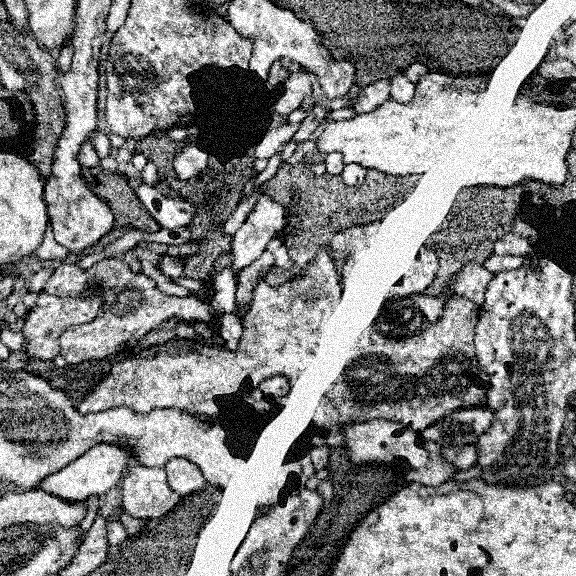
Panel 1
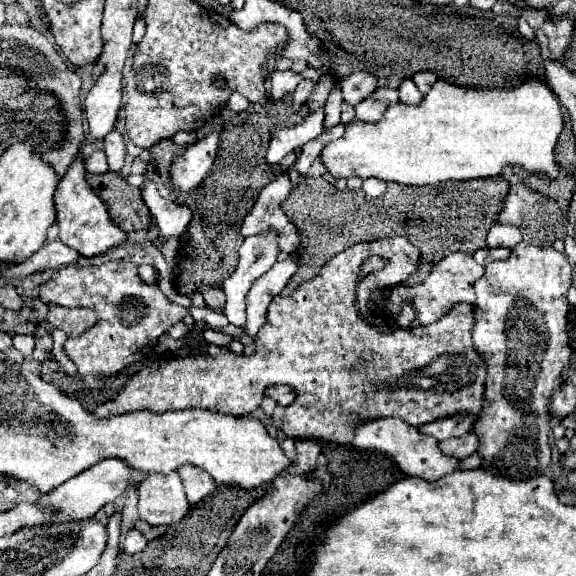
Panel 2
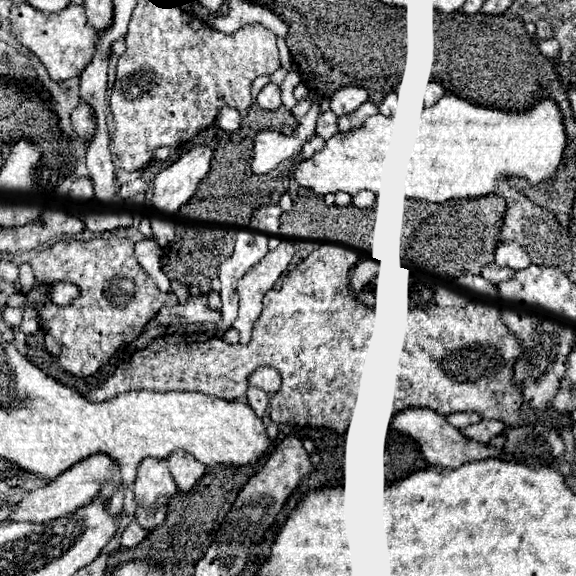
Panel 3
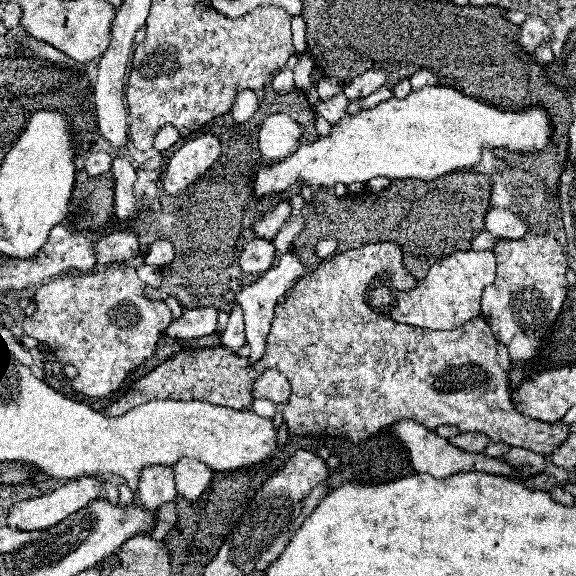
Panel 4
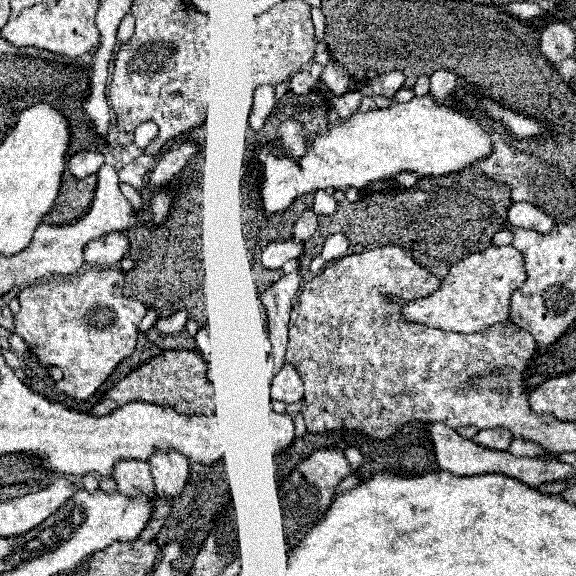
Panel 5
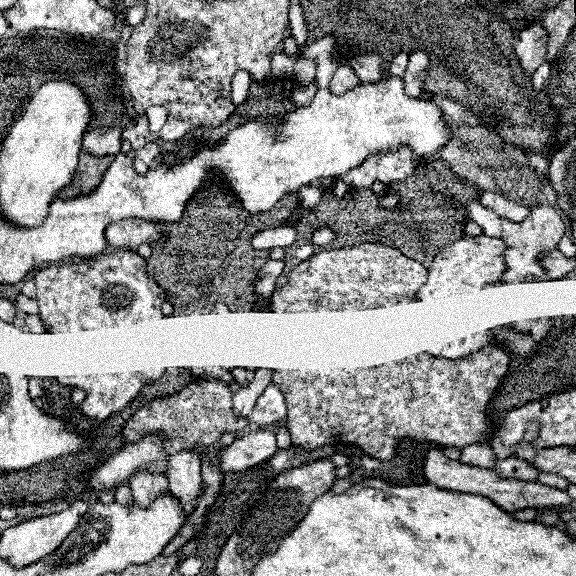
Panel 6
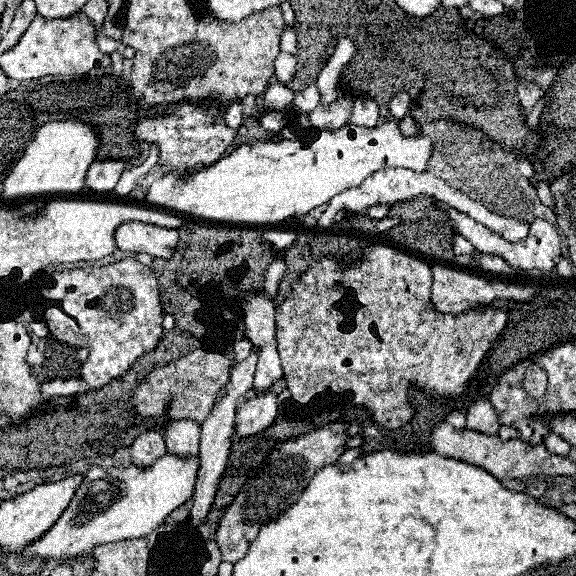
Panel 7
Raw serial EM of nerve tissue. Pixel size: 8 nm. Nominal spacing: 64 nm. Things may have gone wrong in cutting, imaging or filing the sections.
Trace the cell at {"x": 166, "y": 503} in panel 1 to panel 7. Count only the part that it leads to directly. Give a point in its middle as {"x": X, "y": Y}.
{"x": 151, "y": 445}

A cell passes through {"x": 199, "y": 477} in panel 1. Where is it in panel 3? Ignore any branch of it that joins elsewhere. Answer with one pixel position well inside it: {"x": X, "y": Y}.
{"x": 186, "y": 471}

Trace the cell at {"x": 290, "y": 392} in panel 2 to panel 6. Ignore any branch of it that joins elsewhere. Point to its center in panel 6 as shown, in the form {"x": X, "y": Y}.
{"x": 270, "y": 410}

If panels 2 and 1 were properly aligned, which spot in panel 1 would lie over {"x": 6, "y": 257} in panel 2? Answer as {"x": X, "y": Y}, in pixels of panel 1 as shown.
{"x": 3, "y": 255}

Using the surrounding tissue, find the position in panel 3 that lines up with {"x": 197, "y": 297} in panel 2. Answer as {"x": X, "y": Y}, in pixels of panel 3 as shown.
{"x": 191, "y": 282}

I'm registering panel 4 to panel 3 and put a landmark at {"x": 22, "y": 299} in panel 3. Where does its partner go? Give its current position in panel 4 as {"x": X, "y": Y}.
{"x": 33, "y": 327}

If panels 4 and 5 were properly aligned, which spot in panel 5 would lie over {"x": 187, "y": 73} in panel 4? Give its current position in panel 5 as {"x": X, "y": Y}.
{"x": 170, "y": 73}

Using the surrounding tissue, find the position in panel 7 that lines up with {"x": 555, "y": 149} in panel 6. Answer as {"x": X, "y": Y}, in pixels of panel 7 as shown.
{"x": 553, "y": 168}

